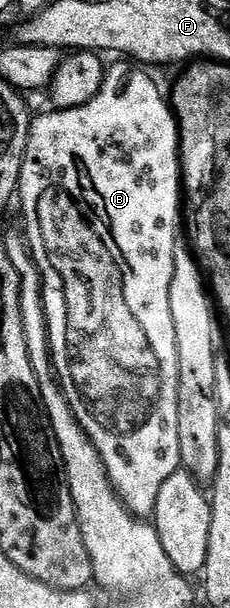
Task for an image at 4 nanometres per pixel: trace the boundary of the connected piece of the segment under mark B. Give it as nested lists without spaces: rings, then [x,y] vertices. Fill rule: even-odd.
[[[116,60],[116,62],[107,67],[104,72],[102,86],[98,92],[98,96],[94,96],[94,100],[90,100],[86,104],[82,104],[78,108],[70,108],[69,110],[52,110],[44,114],[41,118],[33,117],[28,127],[28,147],[24,153],[24,163],[22,164],[22,172],[20,173],[20,185],[18,187],[18,203],[20,202],[20,210],[24,213],[24,230],[28,249],[32,252],[32,258],[36,261],[36,266],[40,269],[40,280],[44,288],[44,311],[46,312],[46,320],[48,321],[48,343],[52,349],[52,369],[55,370],[57,379],[60,383],[61,390],[64,391],[66,400],[70,404],[70,408],[76,422],[86,432],[86,436],[92,444],[106,472],[108,479],[112,481],[112,486],[116,490],[116,495],[122,500],[122,504],[132,514],[136,515],[141,520],[148,520],[155,515],[156,512],[156,497],[162,488],[162,484],[166,484],[166,480],[170,480],[170,476],[174,476],[176,471],[181,469],[180,465],[180,449],[178,448],[178,344],[174,336],[174,316],[170,316],[170,280],[174,280],[174,248],[178,241],[176,229],[181,229],[182,226],[182,179],[180,176],[180,127],[176,125],[176,116],[172,113],[172,108],[167,97],[160,95],[160,90],[156,87],[156,82],[151,78],[147,69],[141,68],[139,65],[133,64],[128,60]]]

